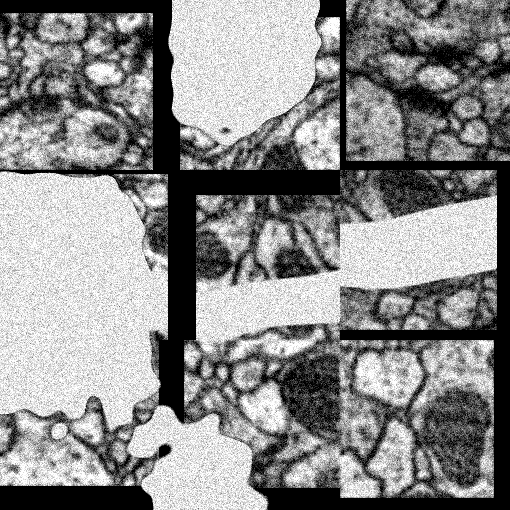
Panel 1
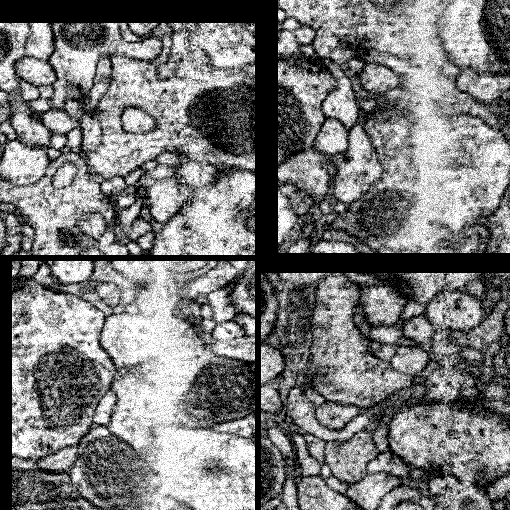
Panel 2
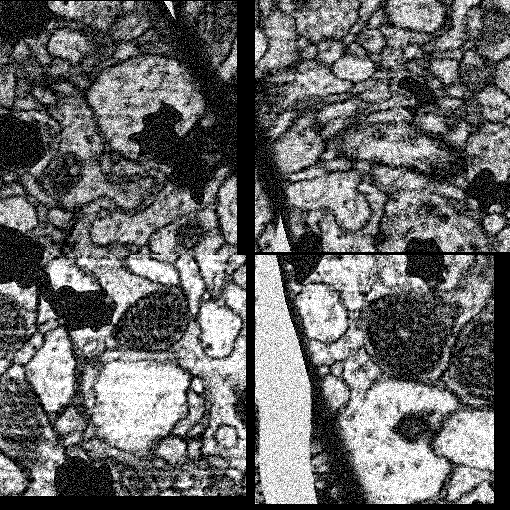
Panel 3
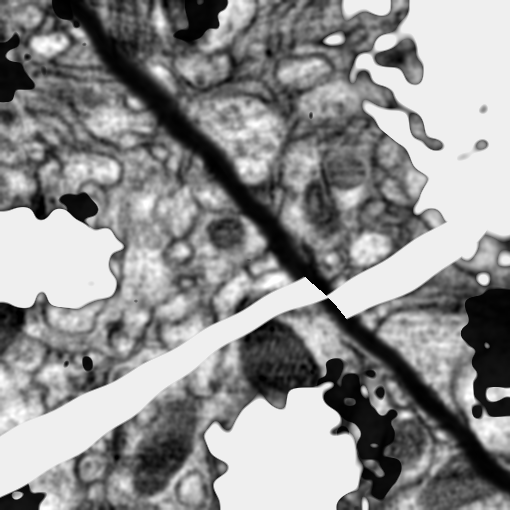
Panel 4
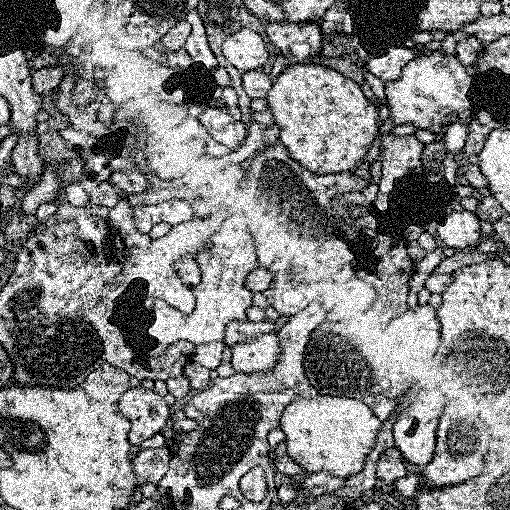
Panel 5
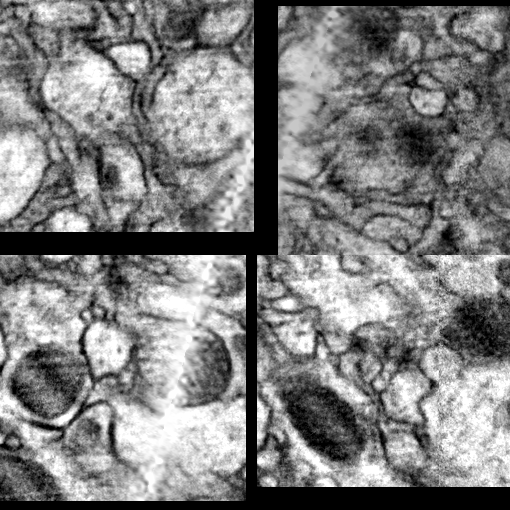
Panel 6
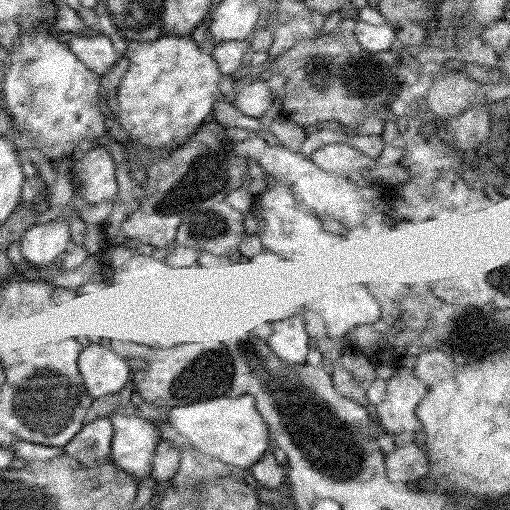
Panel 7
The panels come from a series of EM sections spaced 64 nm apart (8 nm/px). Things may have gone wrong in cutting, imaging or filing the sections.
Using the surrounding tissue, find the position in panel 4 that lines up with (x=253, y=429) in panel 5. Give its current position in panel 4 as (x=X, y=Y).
(x=193, y=431)

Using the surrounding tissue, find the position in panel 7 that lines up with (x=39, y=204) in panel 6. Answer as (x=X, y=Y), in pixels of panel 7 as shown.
(x=15, y=223)

